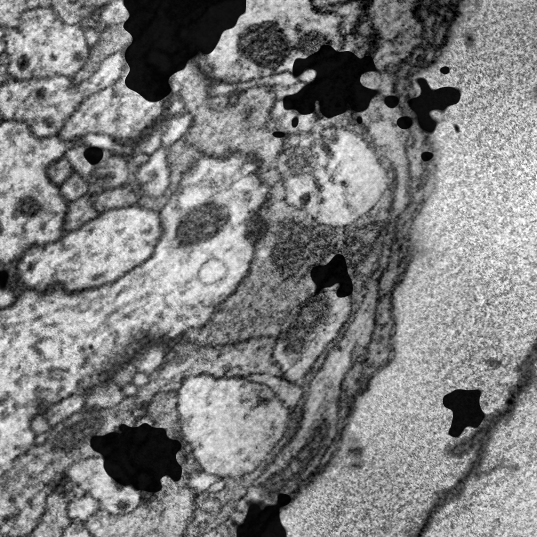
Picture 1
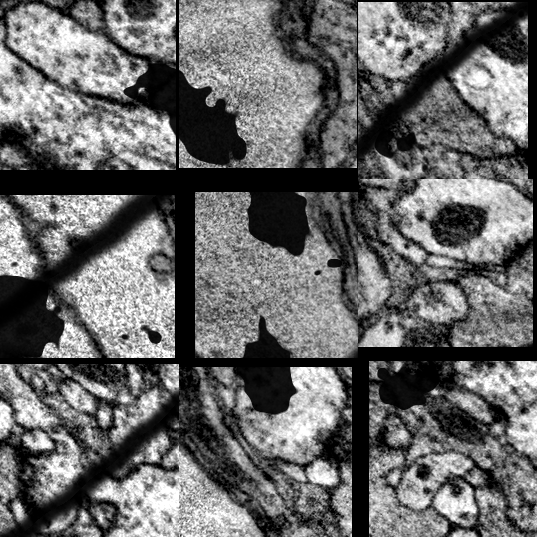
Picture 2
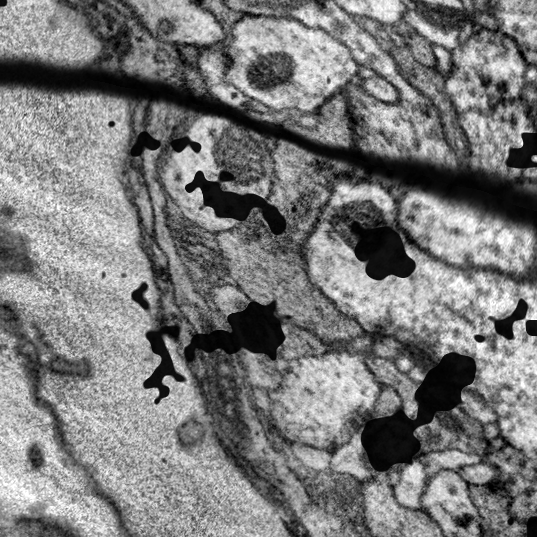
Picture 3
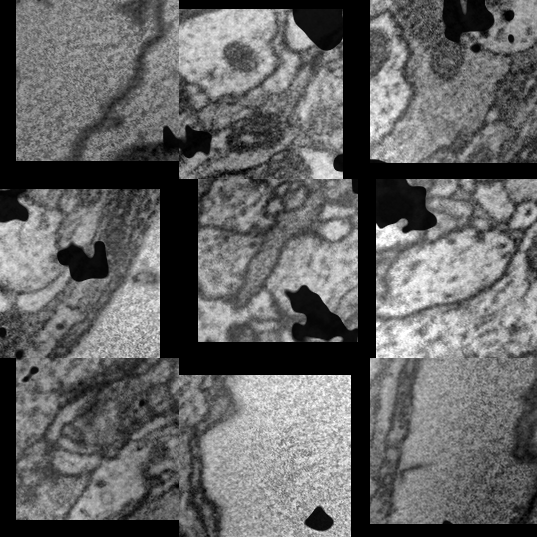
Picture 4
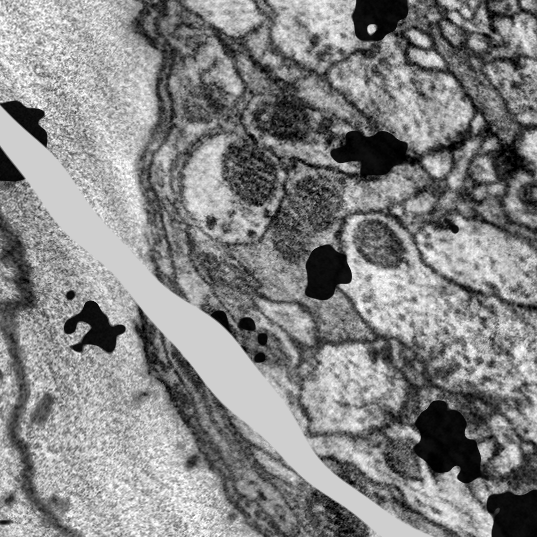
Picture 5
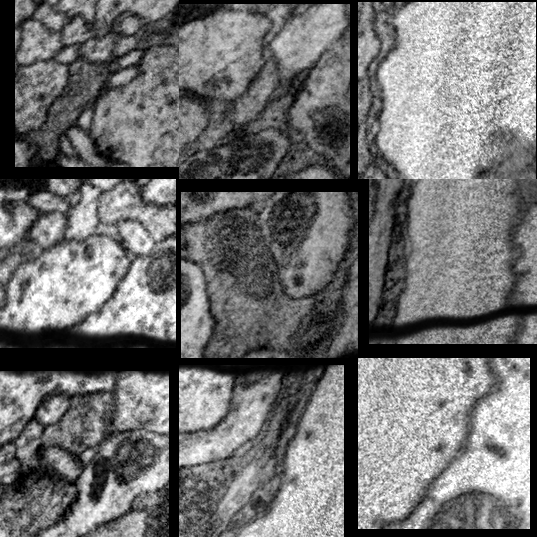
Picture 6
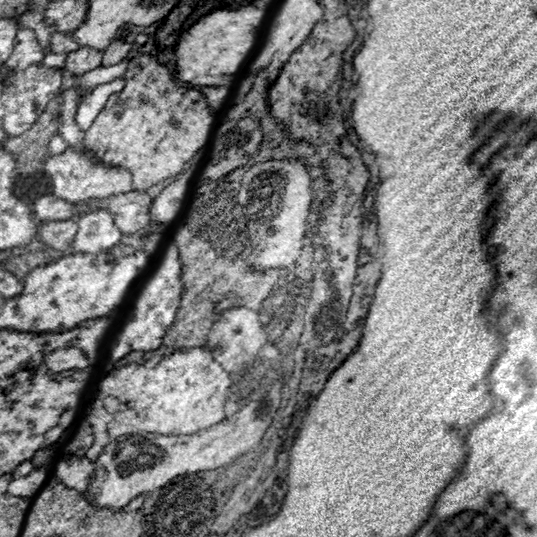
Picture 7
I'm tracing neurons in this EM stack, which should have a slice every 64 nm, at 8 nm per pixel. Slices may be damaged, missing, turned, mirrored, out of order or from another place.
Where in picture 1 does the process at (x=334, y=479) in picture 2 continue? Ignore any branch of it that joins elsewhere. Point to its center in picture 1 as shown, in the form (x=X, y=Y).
(x=199, y=482)

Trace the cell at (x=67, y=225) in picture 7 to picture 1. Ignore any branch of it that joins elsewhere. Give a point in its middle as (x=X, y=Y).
(x=81, y=211)

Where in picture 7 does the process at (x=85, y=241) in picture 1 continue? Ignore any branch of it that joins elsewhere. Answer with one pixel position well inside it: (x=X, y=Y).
(x=83, y=286)

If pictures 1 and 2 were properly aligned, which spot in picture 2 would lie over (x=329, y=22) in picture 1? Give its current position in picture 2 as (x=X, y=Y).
(x=389, y=199)

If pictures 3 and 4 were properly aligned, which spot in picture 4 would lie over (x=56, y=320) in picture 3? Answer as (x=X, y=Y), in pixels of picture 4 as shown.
(x=496, y=502)

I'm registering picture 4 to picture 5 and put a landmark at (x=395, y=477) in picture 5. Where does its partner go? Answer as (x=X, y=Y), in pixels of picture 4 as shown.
(x=165, y=469)

